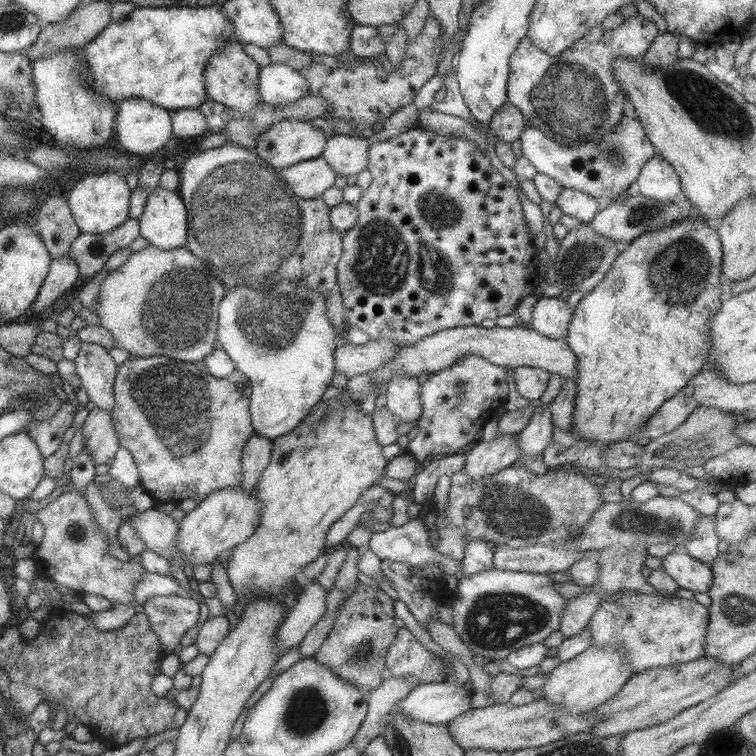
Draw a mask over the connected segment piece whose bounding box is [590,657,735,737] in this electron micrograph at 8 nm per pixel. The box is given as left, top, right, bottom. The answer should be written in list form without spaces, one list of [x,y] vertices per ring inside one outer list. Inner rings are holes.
[[[704,657],[692,662],[643,670],[633,674],[620,692],[594,708],[594,714],[600,718],[600,725],[590,732],[599,737],[607,737],[668,722],[687,708],[724,692],[735,681],[733,676],[732,665]]]

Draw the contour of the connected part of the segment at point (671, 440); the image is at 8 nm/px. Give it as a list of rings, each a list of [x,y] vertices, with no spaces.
[[[699,405],[688,416],[686,422],[681,424],[676,430],[650,441],[645,446],[641,464],[633,466],[633,468],[641,468],[647,472],[656,467],[675,468],[676,470],[683,471],[689,466],[703,465],[707,460],[720,456],[743,443],[743,440],[738,435],[735,435],[733,431],[737,424],[746,421],[742,420],[742,418],[743,416],[733,412]]]

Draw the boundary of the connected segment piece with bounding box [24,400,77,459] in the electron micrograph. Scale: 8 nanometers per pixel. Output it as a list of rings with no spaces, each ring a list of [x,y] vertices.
[[[68,400],[61,404],[60,410],[52,418],[35,420],[24,430],[36,441],[45,459],[52,456],[63,443],[64,432],[72,426],[76,412],[76,407]]]

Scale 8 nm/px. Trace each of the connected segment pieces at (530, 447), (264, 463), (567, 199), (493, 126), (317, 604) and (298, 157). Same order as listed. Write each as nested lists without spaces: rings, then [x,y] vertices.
[[[540,402],[540,404],[536,405],[534,409],[533,415],[530,417],[529,423],[524,430],[521,430],[520,434],[520,448],[521,448],[521,456],[519,456],[519,460],[524,458],[524,456],[536,456],[538,454],[542,454],[543,450],[550,445],[549,443],[552,441],[552,409],[551,407],[544,408],[544,404]]]
[[[252,433],[243,446],[243,479],[240,484],[244,490],[252,491],[260,482],[264,469],[270,464],[273,453],[273,439]]]
[[[564,187],[553,205],[557,204],[562,214],[578,218],[582,223],[590,223],[596,212],[602,208],[603,203],[585,192]]]
[[[506,101],[489,123],[489,130],[496,138],[504,140],[504,143],[512,144],[520,139],[526,126],[522,112]]]
[[[310,582],[288,612],[276,636],[276,652],[278,656],[286,654],[292,648],[298,647],[308,634],[326,614],[326,597],[328,593],[320,584]]]
[[[284,119],[272,124],[264,134],[258,136],[257,147],[255,148],[260,159],[276,169],[286,169],[304,160],[319,158],[326,149],[328,136],[316,128],[310,121],[300,122],[296,119]]]

